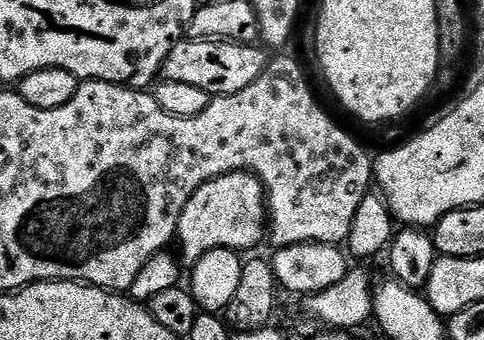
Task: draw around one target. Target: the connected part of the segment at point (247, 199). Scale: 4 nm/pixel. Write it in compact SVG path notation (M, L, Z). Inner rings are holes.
M238 170L209 179L185 204L179 217L177 231L178 253L182 261L193 264L205 256L205 252L225 248L236 252L251 250L259 241L264 241L269 230L269 215L263 185L254 174ZM187 261L187 262L186 262Z

